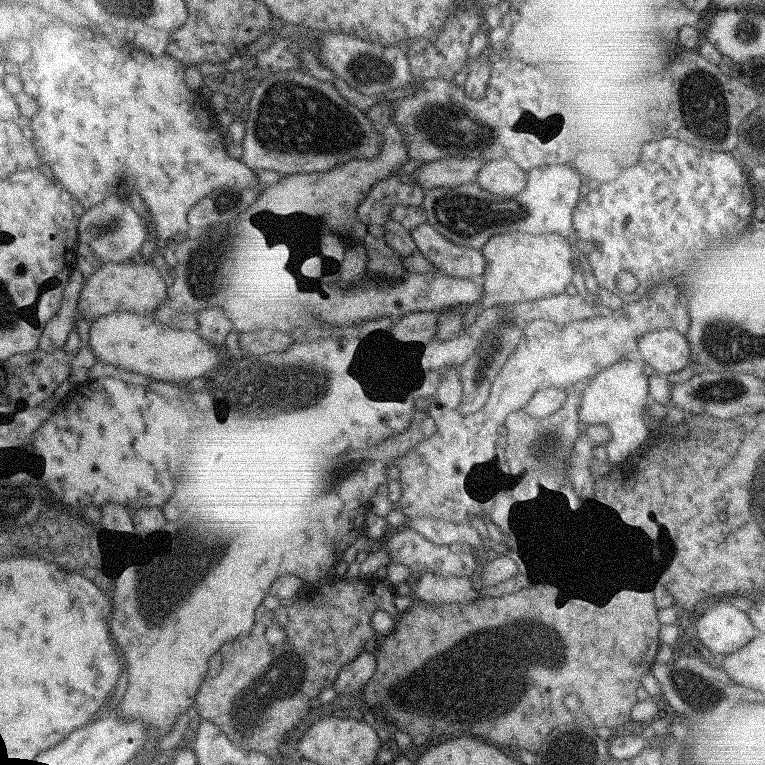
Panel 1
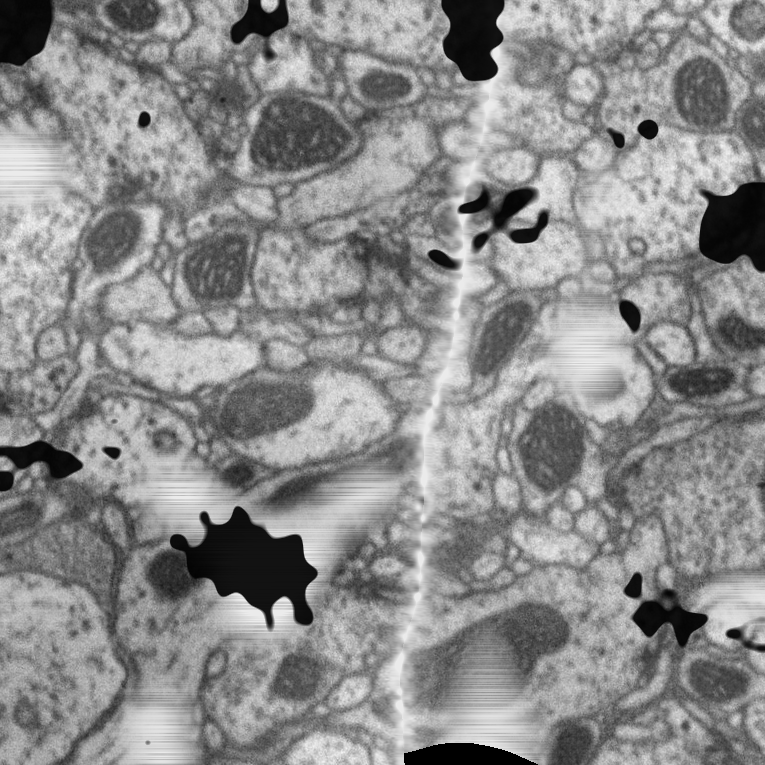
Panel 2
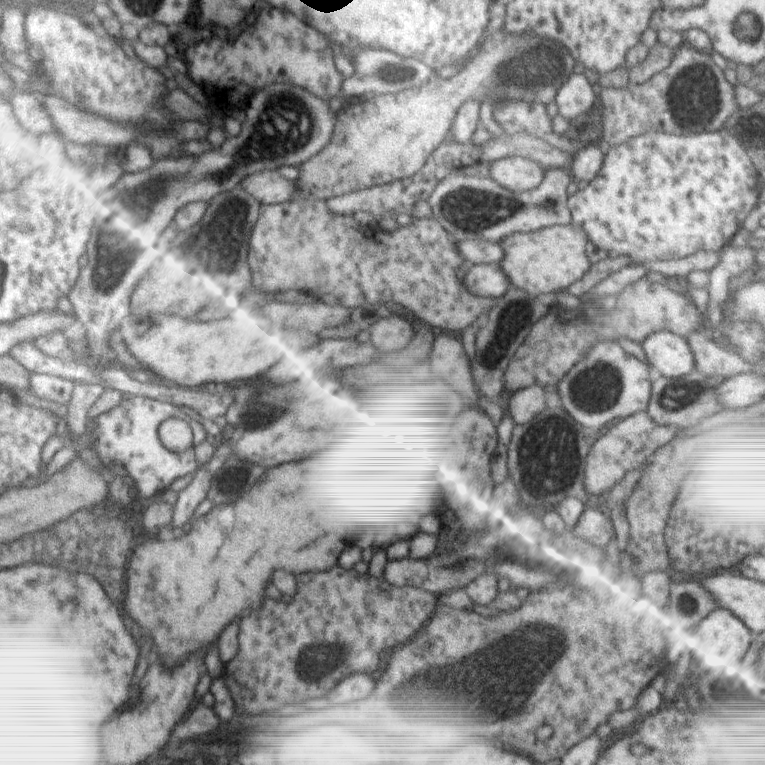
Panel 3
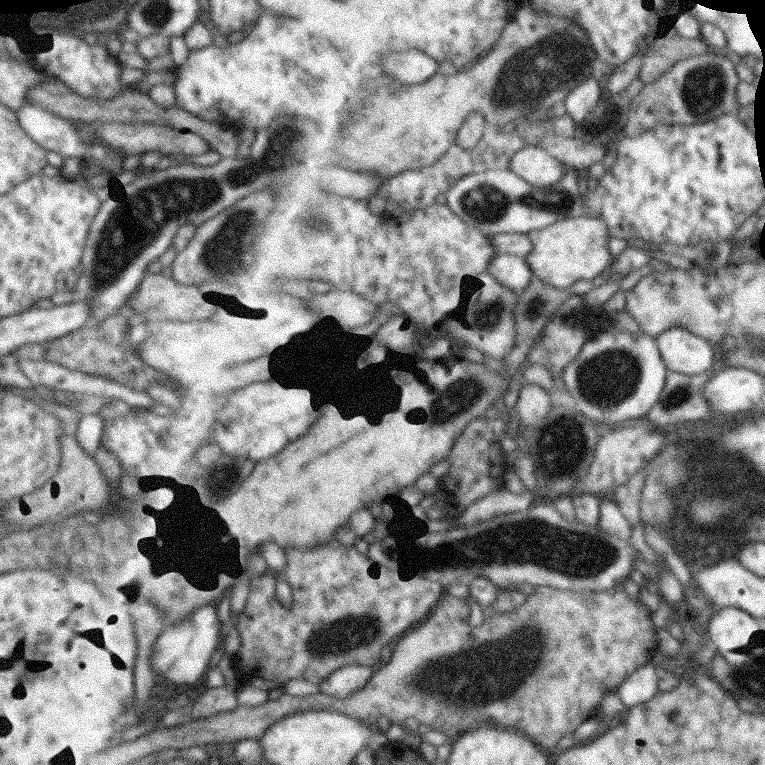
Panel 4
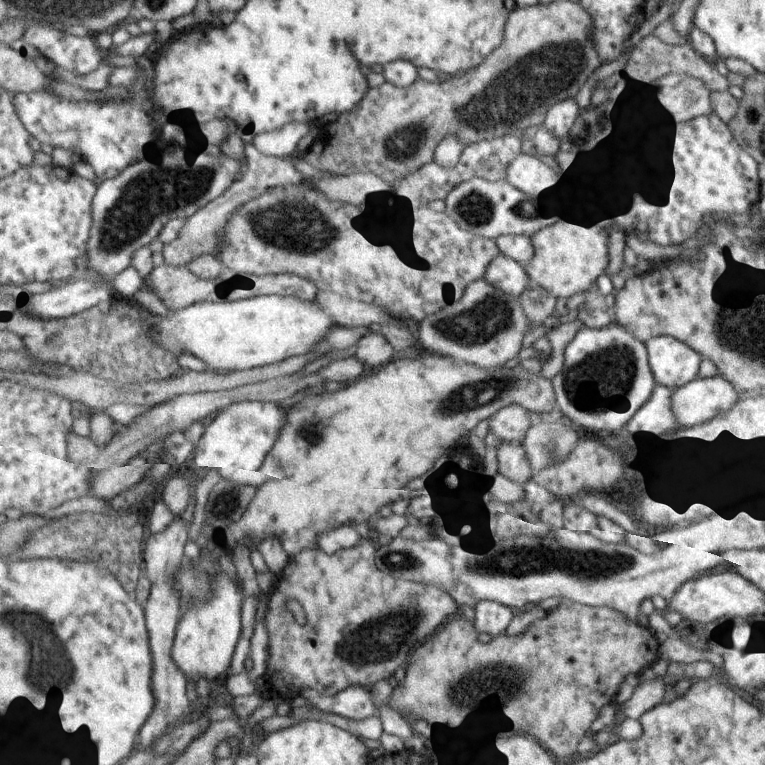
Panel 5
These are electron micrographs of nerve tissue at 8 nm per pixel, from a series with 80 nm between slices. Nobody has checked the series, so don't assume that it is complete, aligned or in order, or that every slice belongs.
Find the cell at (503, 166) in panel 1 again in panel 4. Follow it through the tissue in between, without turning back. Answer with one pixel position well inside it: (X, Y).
(534, 166)

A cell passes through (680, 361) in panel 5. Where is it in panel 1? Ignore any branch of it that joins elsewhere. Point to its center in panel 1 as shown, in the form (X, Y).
(668, 353)

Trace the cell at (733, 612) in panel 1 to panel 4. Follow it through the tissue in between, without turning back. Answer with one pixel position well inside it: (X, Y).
(737, 637)

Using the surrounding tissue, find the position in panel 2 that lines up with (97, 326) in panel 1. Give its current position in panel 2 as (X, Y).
(96, 337)

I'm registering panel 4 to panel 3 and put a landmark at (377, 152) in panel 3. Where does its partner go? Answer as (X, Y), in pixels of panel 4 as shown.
(387, 146)

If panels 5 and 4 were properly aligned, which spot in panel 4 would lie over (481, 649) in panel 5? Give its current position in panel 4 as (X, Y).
(473, 637)

